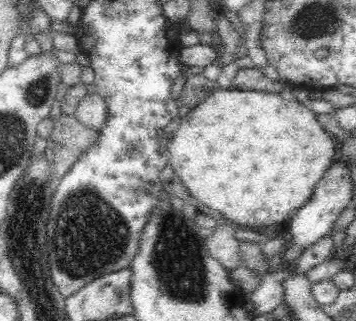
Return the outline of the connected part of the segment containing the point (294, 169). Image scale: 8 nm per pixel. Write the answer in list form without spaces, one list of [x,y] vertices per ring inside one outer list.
[[[215,89],[205,101],[199,103],[191,111],[181,119],[179,129],[173,133],[168,143],[168,163],[177,174],[183,185],[188,190],[190,197],[197,202],[203,203],[215,211],[219,211],[227,220],[231,220],[234,224],[239,224],[241,227],[249,229],[262,230],[264,227],[286,221],[289,217],[296,214],[296,211],[311,199],[312,193],[317,187],[317,183],[323,177],[323,174],[328,170],[328,167],[337,158],[335,137],[327,132],[319,122],[317,122],[317,114],[310,109],[308,104],[301,104],[295,99],[284,99],[281,94],[269,93],[264,91],[251,91],[241,89]]]

